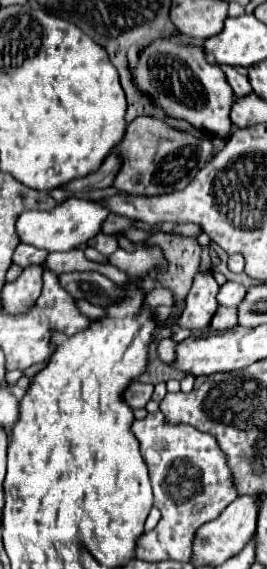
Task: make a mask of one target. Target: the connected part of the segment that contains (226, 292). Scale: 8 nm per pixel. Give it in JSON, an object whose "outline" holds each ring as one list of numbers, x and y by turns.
{"outline":[[227,281,219,287,219,293,217,293,217,301,219,305,227,305,227,307,237,307,245,295,245,287,241,283,235,283,235,281]]}

